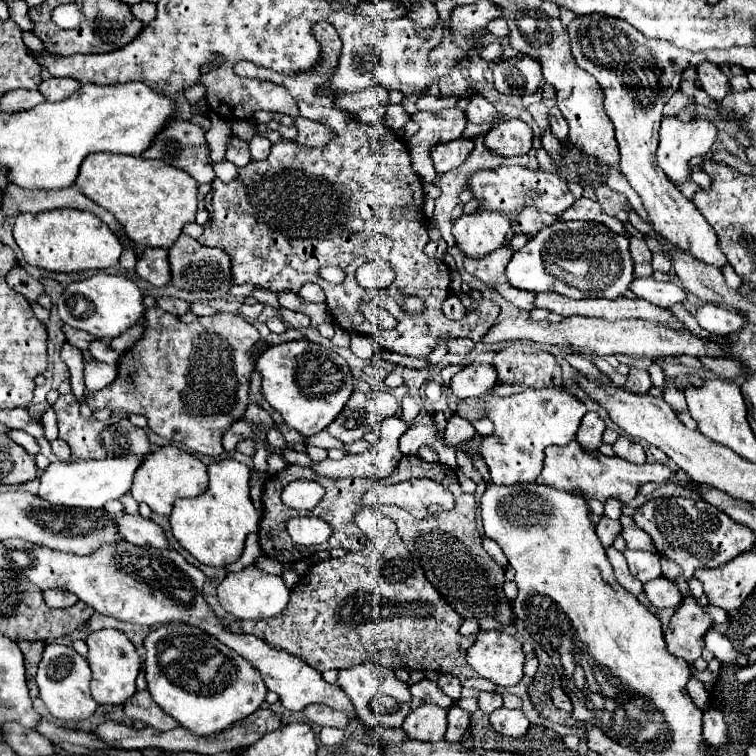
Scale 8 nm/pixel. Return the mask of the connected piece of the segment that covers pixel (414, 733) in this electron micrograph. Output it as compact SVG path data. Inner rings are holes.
M424 703L406 717L402 729L410 739L438 743L444 739L446 733L446 709L432 703Z

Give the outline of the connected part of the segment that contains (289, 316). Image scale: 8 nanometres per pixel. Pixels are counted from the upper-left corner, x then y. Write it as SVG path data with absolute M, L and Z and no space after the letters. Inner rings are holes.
M278 307L278 313L284 317L284 321L288 321L294 329L300 329L300 327L310 327L310 317L306 313L300 313L300 311L290 311L290 309L284 309L284 307Z

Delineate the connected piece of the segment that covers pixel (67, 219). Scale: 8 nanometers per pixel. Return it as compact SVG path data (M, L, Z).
M54 209L36 215L20 213L14 223L14 241L24 253L28 265L58 273L114 267L122 255L118 237L114 237L114 233L110 233L110 229L106 229L98 217L74 209Z

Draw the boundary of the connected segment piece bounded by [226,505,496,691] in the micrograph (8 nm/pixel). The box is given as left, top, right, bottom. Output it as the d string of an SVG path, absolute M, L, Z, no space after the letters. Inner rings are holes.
M364 505L356 513L356 523L364 529L368 543L362 551L346 553L340 559L324 559L314 563L290 591L290 601L276 617L260 619L260 621L240 621L236 619L226 629L232 633L246 633L260 637L274 649L282 649L294 657L300 657L310 667L320 673L326 669L348 669L352 665L360 665L364 661L372 661L382 667L398 669L416 669L416 671L438 671L450 673L460 679L464 687L478 691L496 691L490 681L478 677L466 663L466 651L474 643L476 635L460 635L462 617L446 605L446 601L438 595L438 591L424 577L422 567L410 557L410 551L402 543L396 523L384 517L378 509Z

